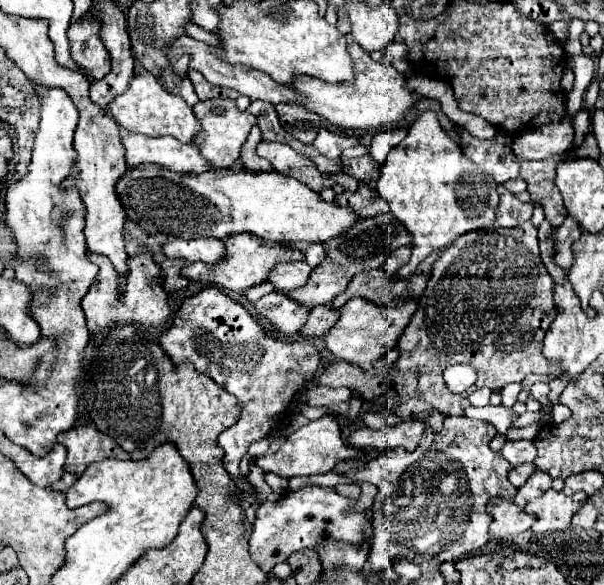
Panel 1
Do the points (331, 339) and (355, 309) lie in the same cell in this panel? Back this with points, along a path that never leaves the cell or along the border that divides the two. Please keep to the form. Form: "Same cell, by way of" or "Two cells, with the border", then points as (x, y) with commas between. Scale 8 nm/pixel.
Same cell, by way of (350, 326)

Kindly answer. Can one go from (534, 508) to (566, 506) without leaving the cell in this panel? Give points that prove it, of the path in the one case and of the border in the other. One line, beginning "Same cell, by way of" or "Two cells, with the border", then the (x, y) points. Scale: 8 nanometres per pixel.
Same cell, by way of (550, 504)

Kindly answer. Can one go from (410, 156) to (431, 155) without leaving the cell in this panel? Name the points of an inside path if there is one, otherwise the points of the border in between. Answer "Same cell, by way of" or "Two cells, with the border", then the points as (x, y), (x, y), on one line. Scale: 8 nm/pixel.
Same cell, by way of (421, 157)

